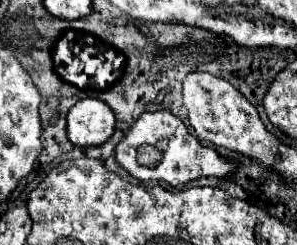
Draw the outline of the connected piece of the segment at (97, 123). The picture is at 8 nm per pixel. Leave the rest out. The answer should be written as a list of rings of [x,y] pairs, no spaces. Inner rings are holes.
[[[81,99],[67,113],[67,139],[77,147],[103,145],[115,131],[115,115],[101,99]]]

